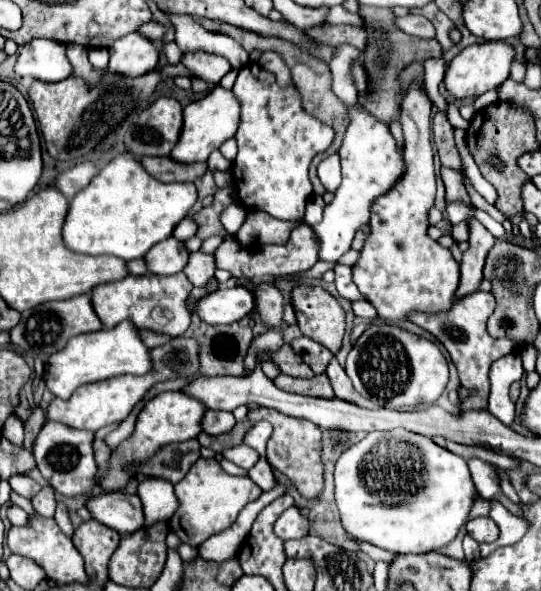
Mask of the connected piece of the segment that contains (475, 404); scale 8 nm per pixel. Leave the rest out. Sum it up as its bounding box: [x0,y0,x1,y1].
[412,293,522,413]

